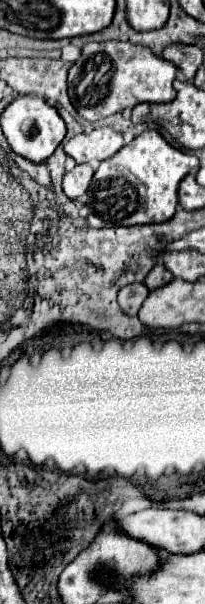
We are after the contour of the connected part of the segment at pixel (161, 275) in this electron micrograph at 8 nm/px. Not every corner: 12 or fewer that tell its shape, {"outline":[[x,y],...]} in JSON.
{"outline":[[163,262],[147,274],[145,286],[149,290],[161,288],[173,280]]}

